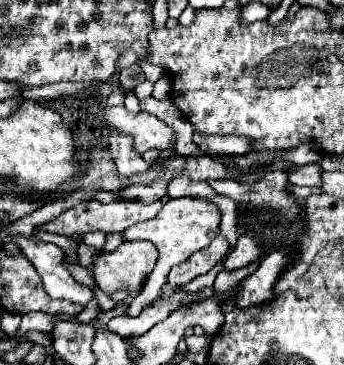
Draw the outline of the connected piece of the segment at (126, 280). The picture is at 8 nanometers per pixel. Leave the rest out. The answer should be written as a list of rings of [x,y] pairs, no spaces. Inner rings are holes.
[[[126,241],[116,251],[98,255],[94,279],[106,295],[112,295],[120,287],[134,291],[152,273],[154,263],[156,247],[150,241]]]

